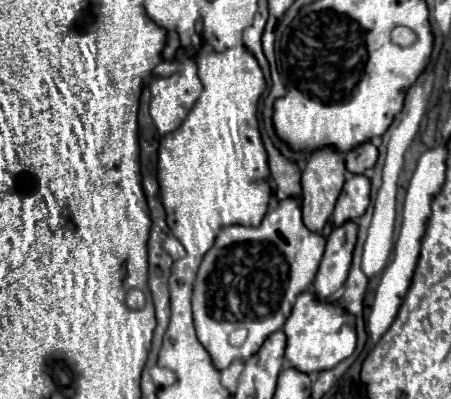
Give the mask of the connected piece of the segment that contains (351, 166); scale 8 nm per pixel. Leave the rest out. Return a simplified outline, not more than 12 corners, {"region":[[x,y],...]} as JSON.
{"region":[[365,142],[345,154],[347,170],[363,174],[377,162],[377,148]]}

